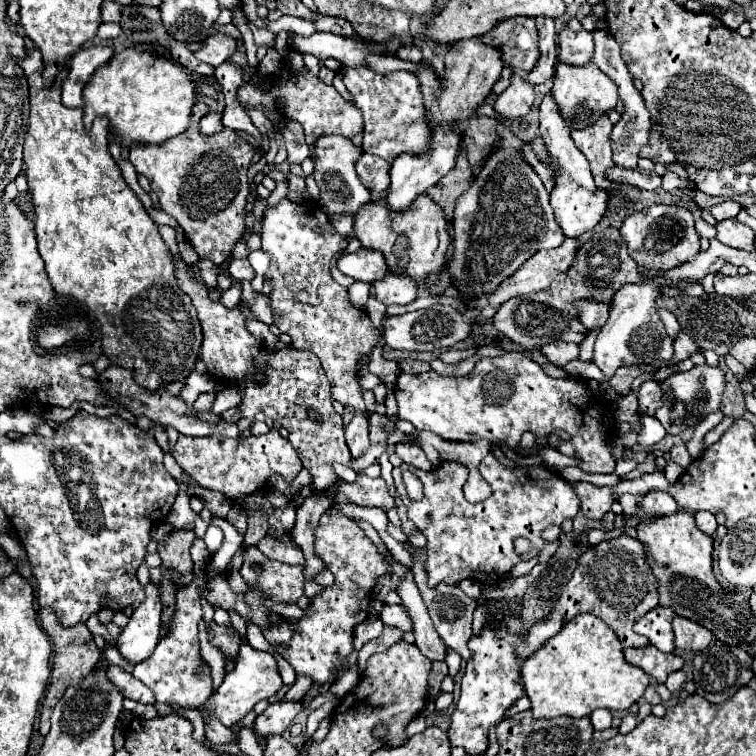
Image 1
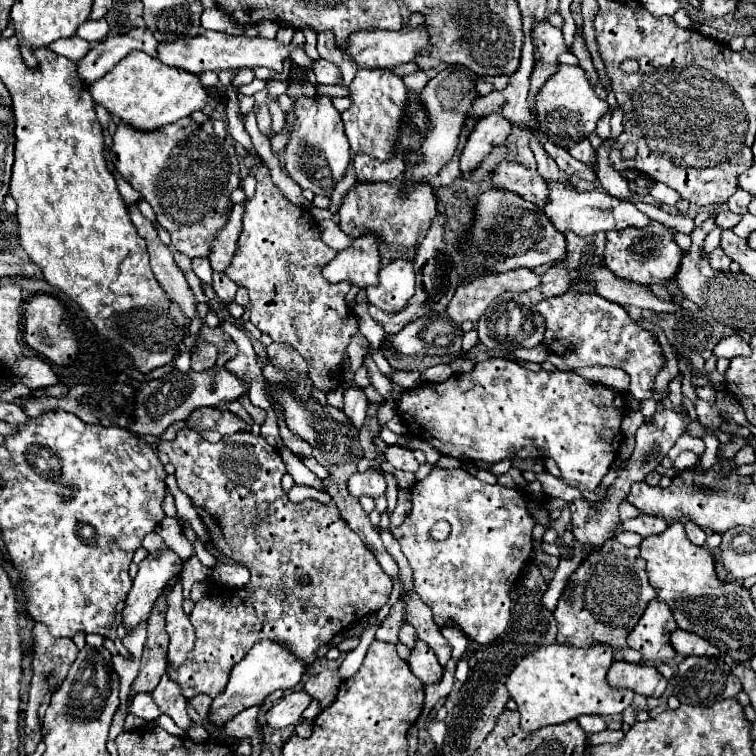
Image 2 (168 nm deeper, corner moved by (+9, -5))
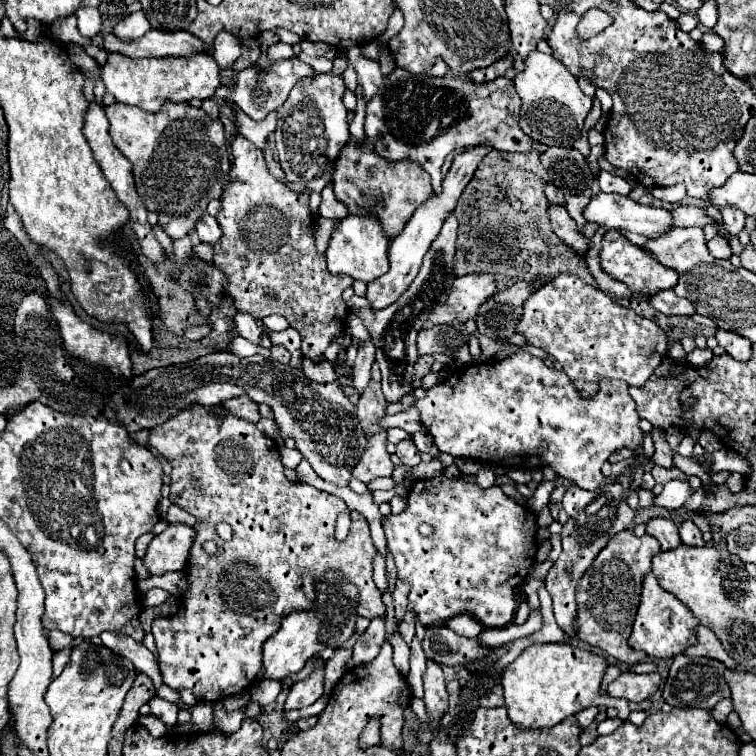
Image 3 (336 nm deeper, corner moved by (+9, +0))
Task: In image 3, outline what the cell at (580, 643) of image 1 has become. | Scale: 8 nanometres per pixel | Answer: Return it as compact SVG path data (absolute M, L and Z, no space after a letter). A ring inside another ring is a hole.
M562 642L532 644L524 648L524 652L512 664L508 664L502 674L502 688L510 720L524 728L550 728L584 708L606 706L616 708L618 718L626 722L630 714L626 698L612 698L610 694L602 692L606 668L608 660L604 656Z

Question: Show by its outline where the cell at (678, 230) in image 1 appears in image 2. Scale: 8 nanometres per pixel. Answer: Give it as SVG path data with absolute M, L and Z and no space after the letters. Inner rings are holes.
M652 221L644 229L630 227L628 231L606 231L606 237L604 263L616 277L630 279L640 285L662 285L678 273L682 249L674 241L674 231L662 223Z

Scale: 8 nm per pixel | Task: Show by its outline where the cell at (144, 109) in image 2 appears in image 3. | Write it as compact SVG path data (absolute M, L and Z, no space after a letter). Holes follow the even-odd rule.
M108 54L102 66L102 80L106 92L116 98L116 102L138 106L146 112L158 112L168 102L190 102L192 98L206 100L212 98L214 90L220 86L220 68L212 54L198 54L192 58L130 58L122 54Z

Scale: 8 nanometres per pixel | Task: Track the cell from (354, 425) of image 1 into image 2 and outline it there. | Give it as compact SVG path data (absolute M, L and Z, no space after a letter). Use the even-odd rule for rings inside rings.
M350 387L344 393L344 401L346 401L344 413L352 419L352 423L356 423L356 427L360 427L364 421L364 415L366 415L366 407L368 407L368 397L366 397L364 389Z

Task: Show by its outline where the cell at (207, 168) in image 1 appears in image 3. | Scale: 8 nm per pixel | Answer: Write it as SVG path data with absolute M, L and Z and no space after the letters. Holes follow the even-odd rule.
M120 102L104 110L114 146L132 162L136 190L146 208L156 210L158 224L172 240L188 236L206 214L208 202L220 198L224 184L228 184L232 164L224 124L186 102L166 104L156 114Z

